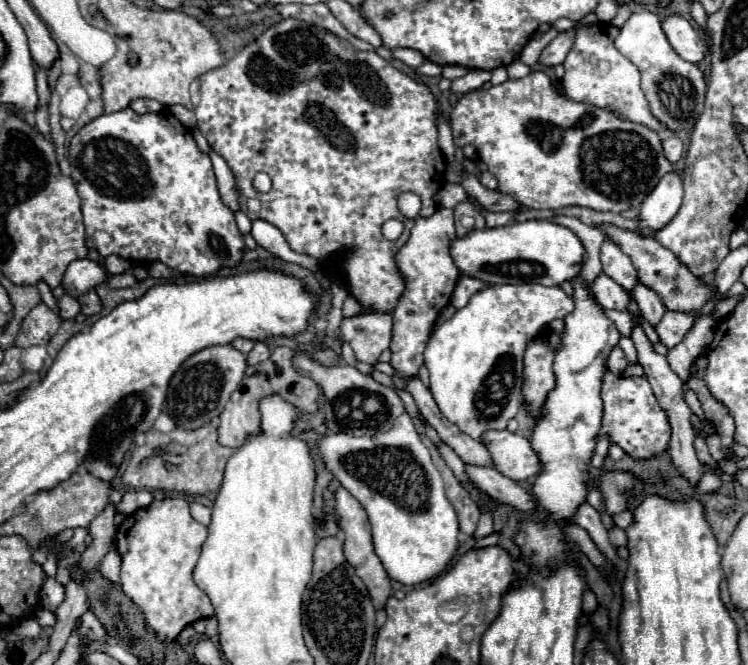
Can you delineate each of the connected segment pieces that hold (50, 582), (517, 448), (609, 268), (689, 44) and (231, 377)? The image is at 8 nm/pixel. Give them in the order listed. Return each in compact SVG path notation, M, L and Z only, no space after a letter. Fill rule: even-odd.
M47 578L41 590L41 604L45 602L45 608L53 612L63 602L63 596L65 596L65 588L59 586L55 578Z
M509 430L487 432L485 442L489 442L487 448L501 474L517 482L537 476L537 452L533 452L533 446L525 436Z
M605 240L601 246L601 264L603 264L603 272L633 296L633 284L637 284L637 272L629 256L623 254L621 248L611 240Z
M669 14L667 18L663 18L661 28L665 32L665 36L669 38L669 44L673 46L673 50L689 62L699 62L707 50L705 40L699 38L699 34L693 30L693 26L689 24L689 20L685 20L679 14Z
M231 344L209 346L189 356L171 378L169 392L167 392L169 414L177 422L177 426L195 430L209 424L213 418L217 418L223 412L231 392L241 382L245 368L247 368L245 356L237 352L237 348L233 348Z

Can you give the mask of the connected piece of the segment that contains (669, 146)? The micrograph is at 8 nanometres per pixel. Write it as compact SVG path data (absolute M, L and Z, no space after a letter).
M669 136L667 140L663 140L663 150L665 150L665 156L671 164L677 164L685 152L685 146L683 146L683 140L679 136Z

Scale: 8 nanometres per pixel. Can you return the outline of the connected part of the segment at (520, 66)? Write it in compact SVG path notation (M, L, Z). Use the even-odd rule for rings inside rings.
M517 60L517 62L513 62L513 64L507 66L507 72L509 72L509 78L523 78L523 76L527 76L531 72L531 68Z

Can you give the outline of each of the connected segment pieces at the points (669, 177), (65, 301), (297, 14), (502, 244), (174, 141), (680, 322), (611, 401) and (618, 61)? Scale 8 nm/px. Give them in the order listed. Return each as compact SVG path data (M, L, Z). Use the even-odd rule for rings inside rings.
M665 174L661 182L655 186L655 190L645 198L639 210L639 236L651 236L657 232L657 228L663 228L673 220L673 216L679 212L683 198L683 182L681 174Z
M63 294L59 298L59 308L61 308L61 318L65 318L65 320L73 320L81 312L79 300L77 298L71 298L67 294Z
M321 2L321 4L313 4L313 6L305 6L305 4L285 4L285 6L275 6L285 18L297 18L301 22L307 24L317 24L319 28L325 28L329 32L333 32L335 36L341 36L343 40L349 40L357 50L373 50L371 44L355 38L351 32L347 32L341 22L331 14L331 10Z
M527 220L503 228L473 230L465 238L455 238L451 242L451 256L463 274L487 284L535 282L543 286L559 286L581 272L585 246L575 232L561 224L549 220Z
M125 108L121 112L113 112L113 114L103 114L99 118L95 118L93 122L85 124L71 140L69 144L69 160L71 160L71 178L77 186L77 194L81 198L81 212L83 212L83 224L85 224L85 244L89 250L99 252L101 256L121 256L125 260L137 262L137 264L153 264L153 262L163 262L165 266L181 272L181 274L189 274L189 276L211 276L215 274L219 268L235 268L237 266L237 256L245 254L245 240L235 224L235 216L233 212L221 202L219 192L217 192L217 184L215 184L215 174L211 168L211 160L205 152L199 150L193 134L189 128L185 128L173 114L169 112L149 112L149 114L137 114L131 108Z
M665 312L663 320L655 326L659 338L661 338L661 344L665 344L667 348L673 348L677 346L685 334L693 328L697 320L697 314L681 314L681 312Z
M607 370L601 388L601 400L603 422L597 438L607 436L611 444L621 446L633 460L647 460L667 452L671 440L669 418L665 416L665 412L661 412L661 406L657 404L657 398L653 396L653 390L649 388L649 382L643 376L623 378Z
M597 22L589 28L583 28L575 36L575 44L571 52L567 54L563 66L565 66L565 76L563 76L563 92L577 102L587 102L605 110L611 110L613 114L645 124L661 134L665 134L665 126L657 122L655 116L649 112L649 104L645 100L645 94L641 92L639 86L639 72L637 66L625 58L617 48L613 46L613 40L617 38L619 30L611 26L609 22Z

